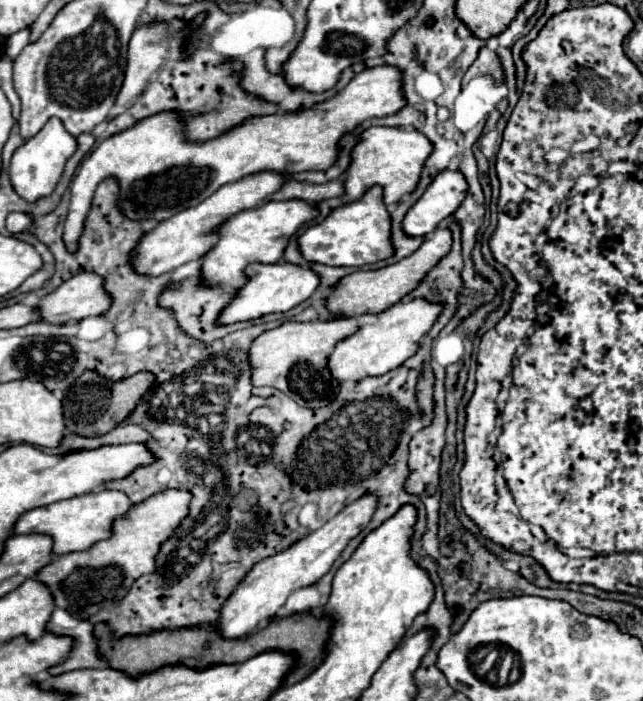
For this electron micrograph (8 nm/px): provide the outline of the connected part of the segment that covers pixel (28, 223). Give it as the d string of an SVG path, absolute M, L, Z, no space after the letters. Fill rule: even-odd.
M12 212L6 219L6 228L12 234L20 234L24 230L28 232L28 230L32 230L32 224L34 224L34 220L24 212Z

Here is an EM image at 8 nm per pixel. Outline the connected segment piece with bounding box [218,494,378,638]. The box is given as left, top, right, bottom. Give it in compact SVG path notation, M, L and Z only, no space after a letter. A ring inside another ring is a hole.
M364 494L362 498L348 502L338 514L334 514L330 520L326 520L318 530L310 532L306 538L258 562L248 572L246 580L232 592L230 600L226 600L226 604L222 606L222 614L218 618L218 628L222 636L238 638L238 636L246 636L256 626L264 626L284 606L292 590L310 586L318 582L324 574L328 574L336 558L346 548L346 544L368 526L372 514L376 512L376 504L378 504L378 498L374 494Z

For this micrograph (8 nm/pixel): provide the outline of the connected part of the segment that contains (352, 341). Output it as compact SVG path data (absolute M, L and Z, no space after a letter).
M414 298L408 302L404 300L400 304L394 304L394 308L388 308L386 312L380 312L376 324L360 326L354 336L336 344L334 352L330 354L330 370L334 372L334 378L340 382L362 380L366 376L382 376L402 366L408 358L416 354L416 350L420 348L420 340L430 332L444 306L444 302Z

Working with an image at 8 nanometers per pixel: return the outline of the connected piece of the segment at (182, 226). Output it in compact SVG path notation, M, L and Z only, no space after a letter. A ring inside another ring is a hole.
M272 170L256 172L256 174L250 174L250 176L244 176L238 182L230 182L230 184L222 186L210 198L206 198L204 202L200 202L198 206L186 208L186 210L174 214L172 218L168 218L164 222L158 222L156 228L150 230L140 240L138 248L134 250L134 266L142 274L160 276L160 274L176 270L178 266L182 266L182 264L186 264L190 260L202 258L220 240L218 230L220 230L220 226L224 222L228 222L238 212L256 208L256 204L260 204L264 198L268 198L270 194L274 194L276 190L280 190L282 186L284 186L284 174L272 172Z

